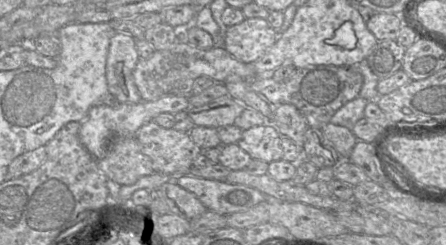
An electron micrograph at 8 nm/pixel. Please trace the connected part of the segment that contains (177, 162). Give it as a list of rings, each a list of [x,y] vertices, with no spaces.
[[[154,120],[144,124],[137,131],[136,138],[143,148],[143,153],[151,159],[154,173],[162,173],[167,176],[188,173],[194,159],[202,151],[202,149],[193,142],[188,133],[177,131],[174,128],[161,127]]]

